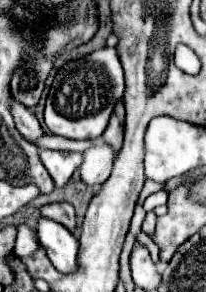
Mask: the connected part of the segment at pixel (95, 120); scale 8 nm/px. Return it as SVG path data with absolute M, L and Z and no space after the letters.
M104 47L82 59L66 63L50 87L44 121L52 135L66 139L96 139L104 133L114 103L124 95L124 73L116 47Z

